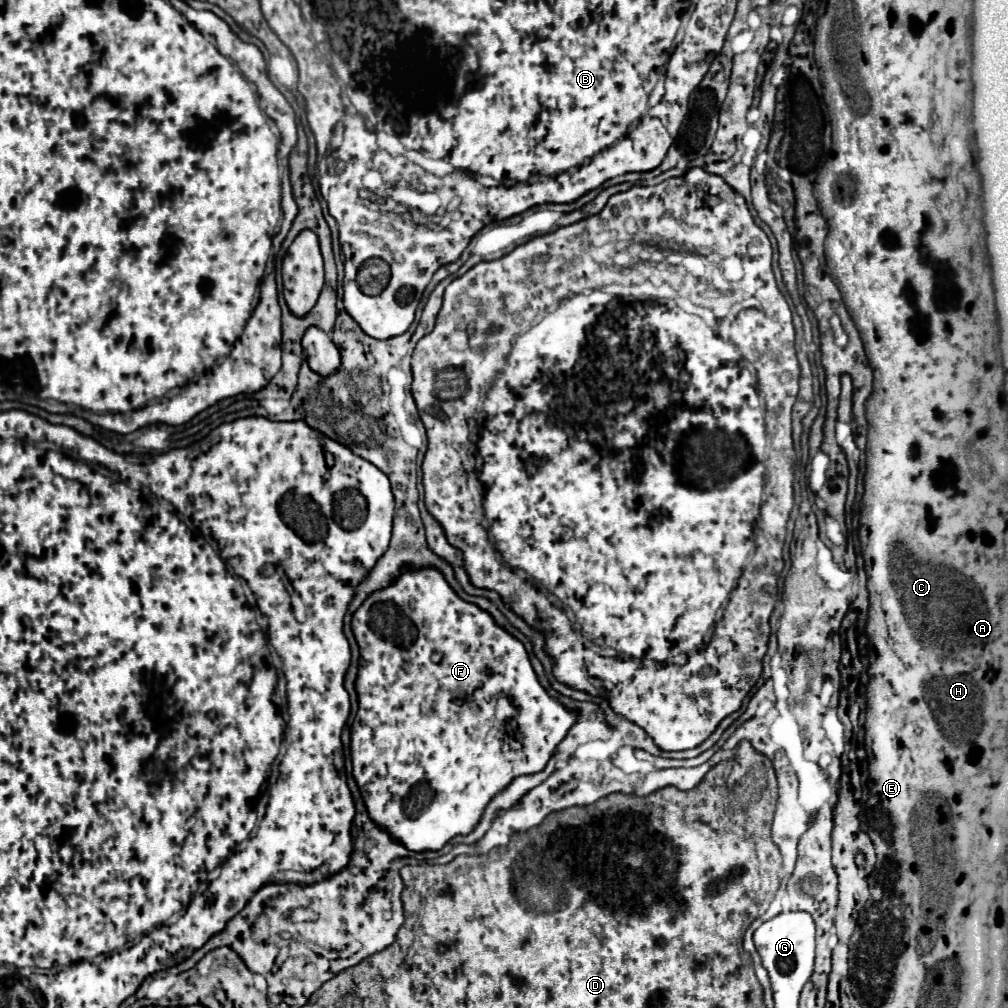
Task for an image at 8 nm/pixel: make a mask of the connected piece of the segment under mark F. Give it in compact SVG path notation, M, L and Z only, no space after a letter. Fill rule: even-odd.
M422 568L420 572L404 570L400 580L396 580L396 584L392 584L392 588L384 588L384 592L374 592L354 612L352 630L356 636L356 642L360 642L360 668L358 668L356 690L358 690L360 700L362 700L358 716L352 724L352 744L350 744L352 766L354 766L352 774L354 774L356 784L362 788L362 798L364 798L366 810L372 816L372 820L376 820L376 824L380 824L382 828L388 828L388 832L392 832L392 836L396 840L400 840L408 850L414 850L414 852L440 850L450 838L472 832L474 826L478 824L486 804L500 790L504 790L512 782L512 778L542 770L546 760L554 752L554 748L564 740L564 736L568 734L568 730L576 722L576 714L568 712L564 706L560 706L542 688L542 684L538 682L538 678L532 670L532 664L530 664L530 658L526 654L524 644L518 642L516 638L512 638L502 628L498 628L488 612L458 598L458 594L448 586L444 576L440 572L436 572L434 568ZM436 652L442 654L440 662L430 660L432 654L436 654ZM482 774L488 774L488 784L482 784ZM472 788L478 788L476 796L474 796Z

